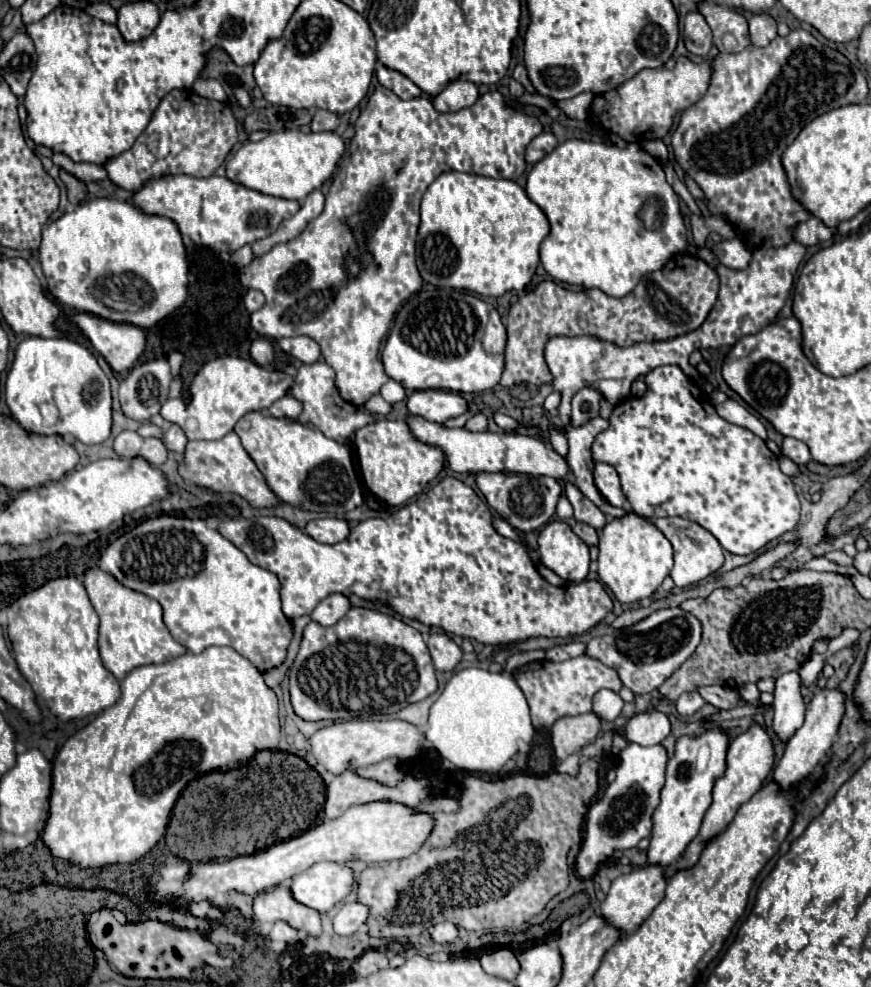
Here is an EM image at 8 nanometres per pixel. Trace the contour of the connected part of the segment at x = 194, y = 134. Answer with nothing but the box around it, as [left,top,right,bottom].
[105,89,237,191]

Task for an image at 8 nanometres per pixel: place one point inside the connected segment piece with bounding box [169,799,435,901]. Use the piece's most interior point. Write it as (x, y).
(383, 830)

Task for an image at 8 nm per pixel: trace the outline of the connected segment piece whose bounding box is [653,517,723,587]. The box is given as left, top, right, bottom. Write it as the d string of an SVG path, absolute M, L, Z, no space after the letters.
M665 517L665 519L653 519L653 523L665 533L665 537L673 543L675 549L675 565L671 569L671 577L677 587L687 587L693 583L699 583L701 579L709 577L723 565L723 547L721 543L701 525L695 521L683 519L683 517Z

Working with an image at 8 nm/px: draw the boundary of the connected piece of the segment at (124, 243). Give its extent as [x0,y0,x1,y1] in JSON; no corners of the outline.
[39,199,187,329]

